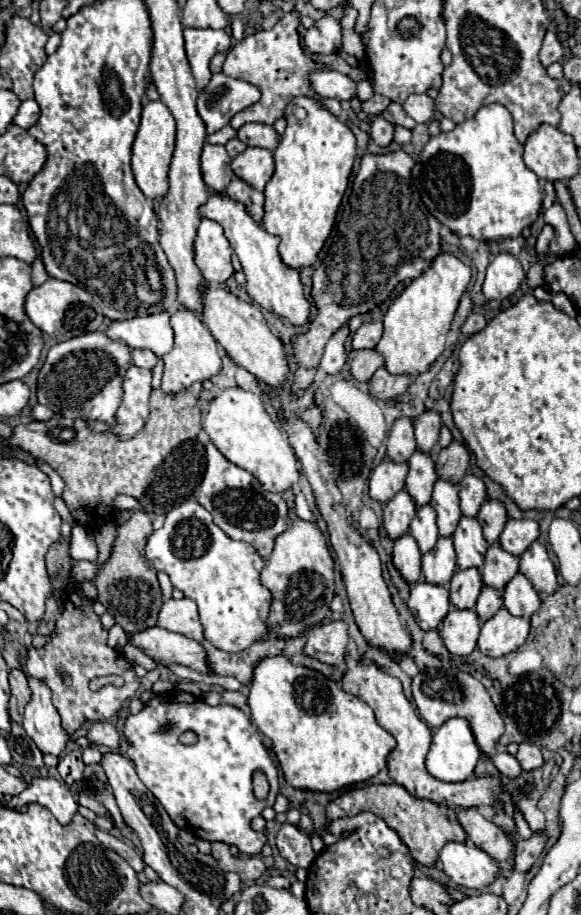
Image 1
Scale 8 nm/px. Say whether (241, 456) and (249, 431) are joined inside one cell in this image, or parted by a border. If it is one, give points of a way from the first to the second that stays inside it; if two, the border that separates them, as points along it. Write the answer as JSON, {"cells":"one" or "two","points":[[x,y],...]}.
{"cells":"one","points":[[248,443]]}

